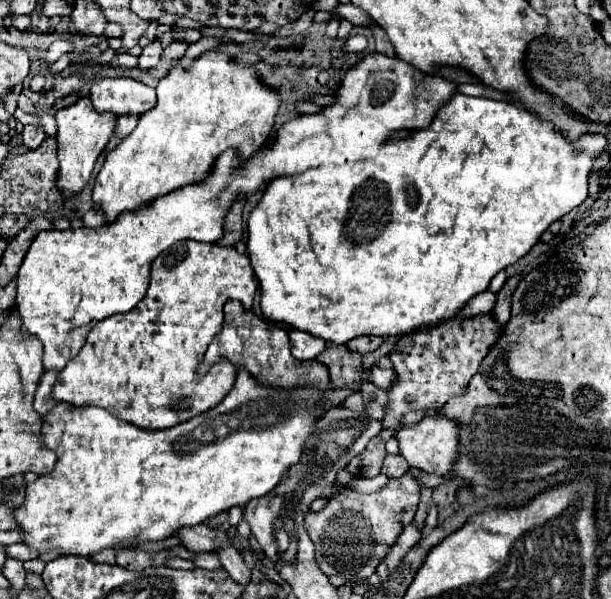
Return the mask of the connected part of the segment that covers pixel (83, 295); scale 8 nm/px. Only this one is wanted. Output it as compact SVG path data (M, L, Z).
M368 54L344 76L344 82L338 90L336 104L324 108L320 114L302 114L288 120L280 126L274 142L266 148L260 148L250 162L240 160L234 150L226 150L212 168L210 176L196 186L178 188L150 206L140 208L134 214L120 214L114 224L104 224L96 230L76 228L76 230L42 230L30 244L26 258L16 276L16 300L22 330L42 340L44 344L44 370L60 372L70 358L74 358L86 342L90 328L104 320L106 316L118 312L130 312L146 294L150 284L150 266L154 258L170 248L178 240L198 240L198 242L218 242L224 236L224 218L240 194L250 196L258 188L266 186L270 180L282 174L300 174L308 168L322 164L354 164L364 158L378 154L378 148L398 130L426 128L436 112L454 96L456 84L440 76L428 76L414 70L400 58L390 58L384 54Z

